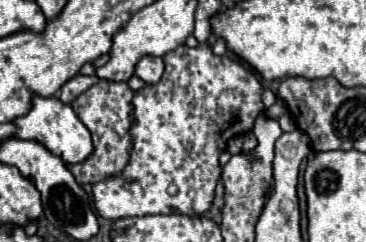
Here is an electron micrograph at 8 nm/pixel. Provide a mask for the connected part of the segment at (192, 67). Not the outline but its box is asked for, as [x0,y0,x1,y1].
[92,45,262,219]

